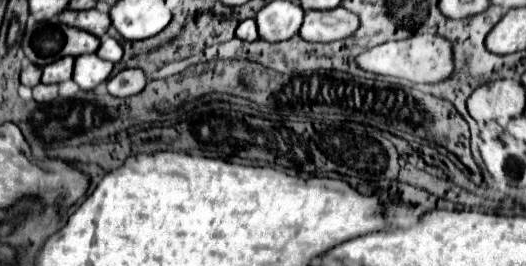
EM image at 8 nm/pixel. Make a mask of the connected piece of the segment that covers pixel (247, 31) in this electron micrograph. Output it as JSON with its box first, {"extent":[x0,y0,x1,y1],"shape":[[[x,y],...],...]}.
{"extent":[237,18,259,42],"shape":[[[253,18],[243,20],[243,22],[237,26],[237,38],[247,40],[247,42],[253,42],[253,40],[259,38],[259,36],[257,36],[257,24],[255,24]]]}

